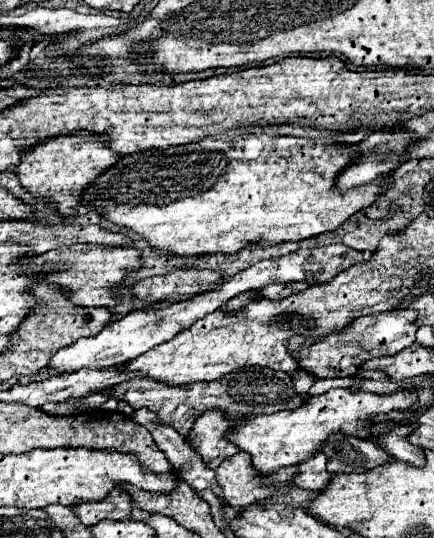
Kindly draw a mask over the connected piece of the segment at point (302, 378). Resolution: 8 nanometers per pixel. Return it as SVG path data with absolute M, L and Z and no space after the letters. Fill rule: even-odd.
M298 371L298 373L294 373L294 385L296 385L296 391L302 393L302 395L308 393L312 381L314 381L314 375L308 373L308 371Z

